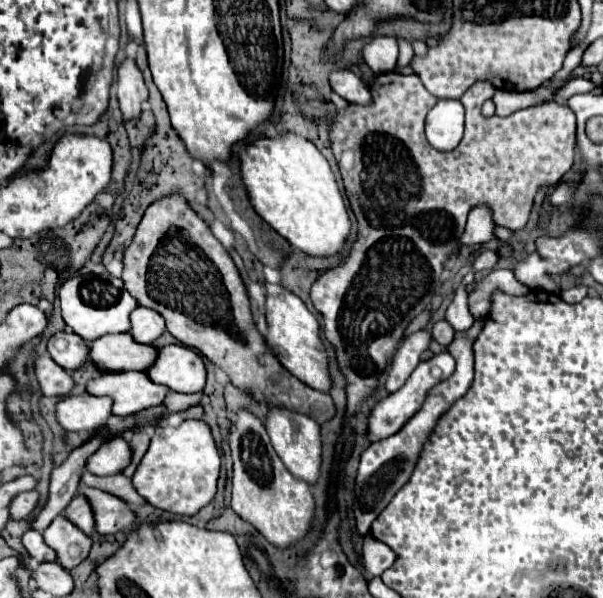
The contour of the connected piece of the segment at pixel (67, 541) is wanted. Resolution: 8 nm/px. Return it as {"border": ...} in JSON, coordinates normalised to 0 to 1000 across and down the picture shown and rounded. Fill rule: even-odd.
{"border":[[[103,860],[90,870],[90,876],[83,876],[83,883],[76,883],[70,896],[73,906],[93,923],[93,940],[106,953],[129,946],[146,930],[153,913],[153,903],[136,886],[123,883],[123,876],[103,870]]]}

